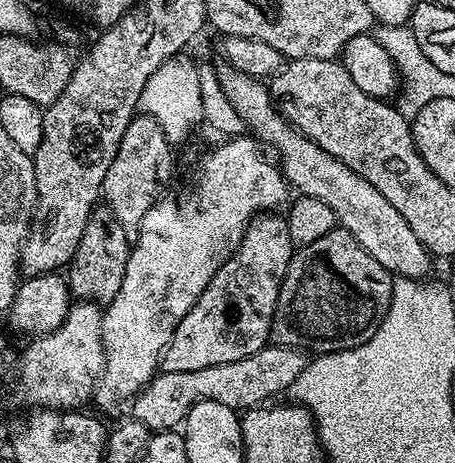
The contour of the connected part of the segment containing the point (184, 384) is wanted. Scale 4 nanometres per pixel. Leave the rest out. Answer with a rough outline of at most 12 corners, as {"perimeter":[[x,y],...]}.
{"perimeter":[[269,344],[198,372],[164,370],[132,399],[150,432],[215,400],[243,412],[283,395],[306,354]]}

